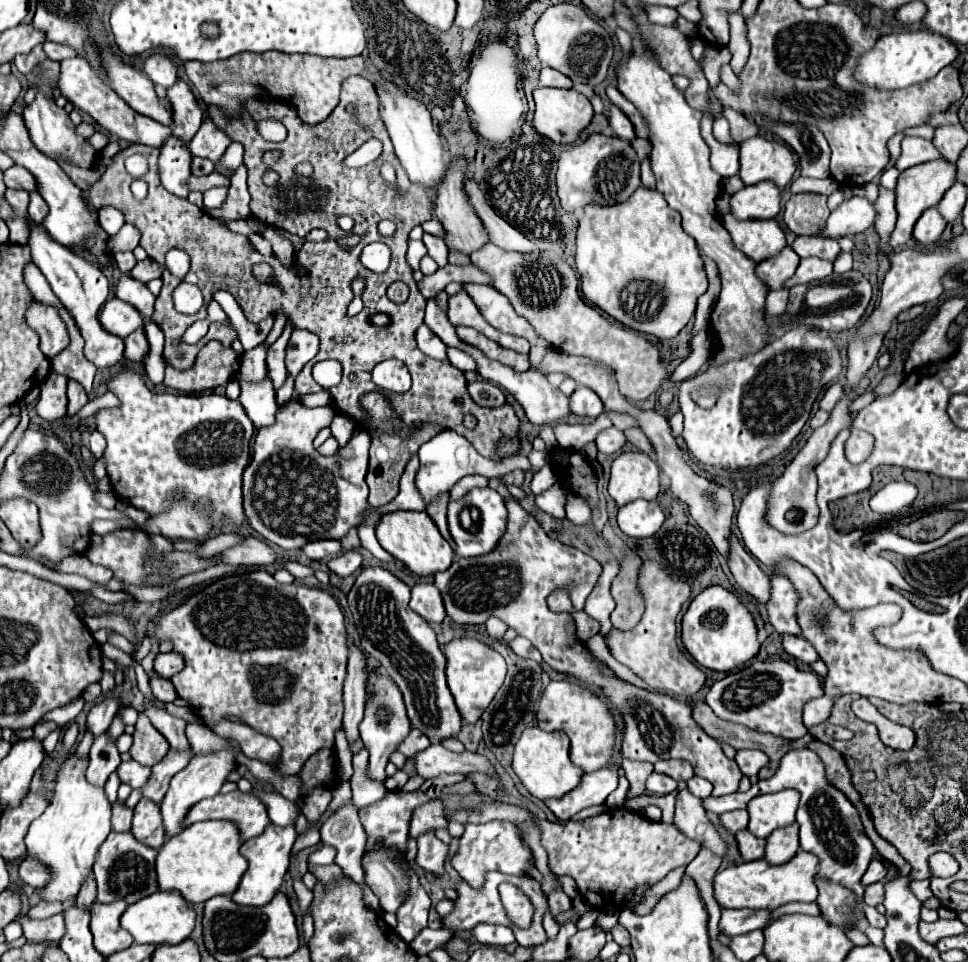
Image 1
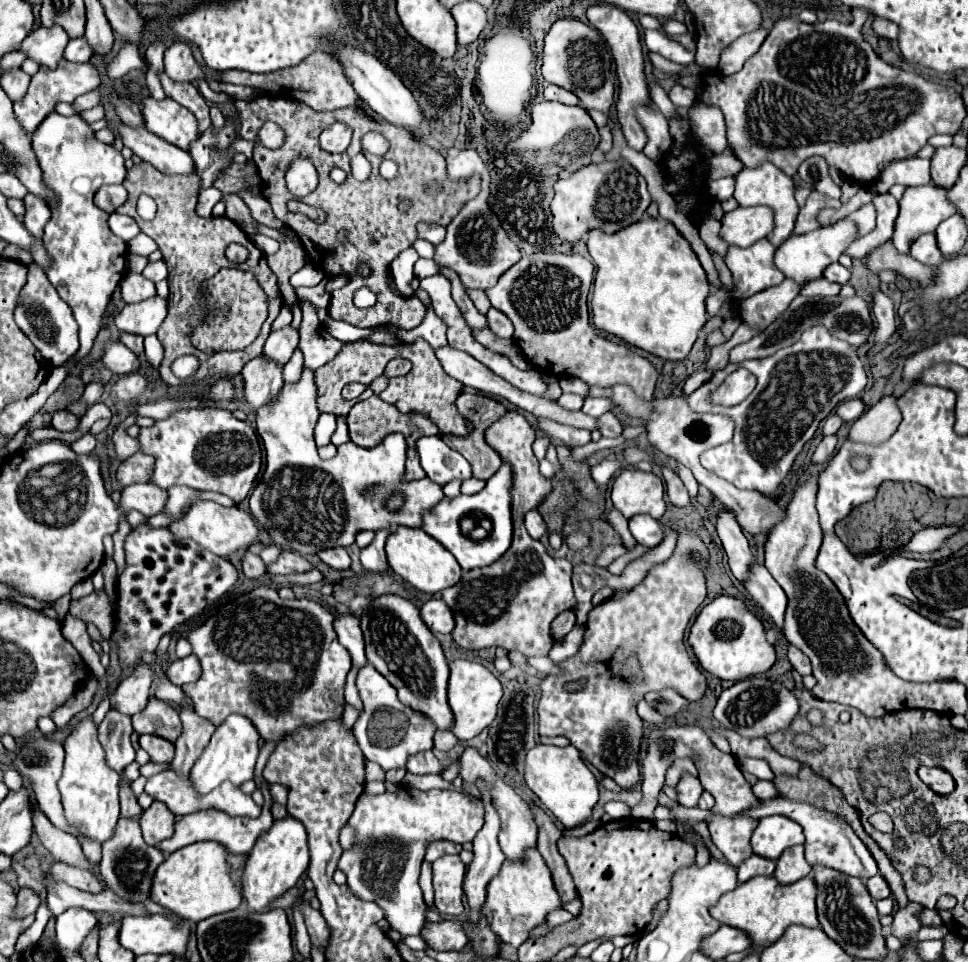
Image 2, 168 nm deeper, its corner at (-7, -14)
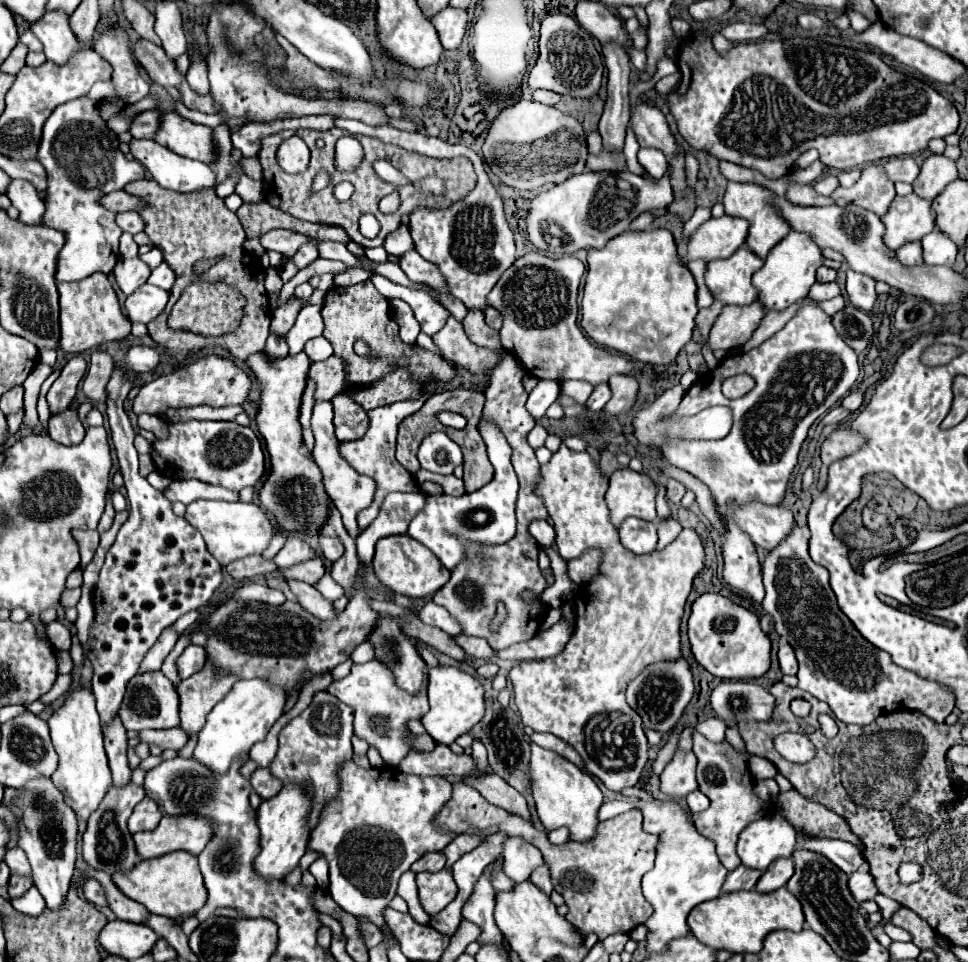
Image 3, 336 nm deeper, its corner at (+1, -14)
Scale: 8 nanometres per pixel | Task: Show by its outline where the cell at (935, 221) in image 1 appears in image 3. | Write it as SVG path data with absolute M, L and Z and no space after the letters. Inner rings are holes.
M908 242L908 244L904 244L902 248L896 250L896 258L898 258L904 266L916 266L916 264L922 264L924 258L922 258L920 242Z

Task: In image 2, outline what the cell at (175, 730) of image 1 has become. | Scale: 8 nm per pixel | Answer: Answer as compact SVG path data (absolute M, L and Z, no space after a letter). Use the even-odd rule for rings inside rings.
M150 696L146 708L132 716L132 726L138 734L156 734L174 742L182 728L178 710L156 696Z

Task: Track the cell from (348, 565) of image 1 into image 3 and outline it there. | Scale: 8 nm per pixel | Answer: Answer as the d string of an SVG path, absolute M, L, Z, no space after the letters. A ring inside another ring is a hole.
M392 492L386 496L378 518L358 534L356 546L358 546L358 558L366 566L372 564L374 558L374 544L384 536L404 534L408 530L410 520L416 516L416 512L424 506L424 492Z

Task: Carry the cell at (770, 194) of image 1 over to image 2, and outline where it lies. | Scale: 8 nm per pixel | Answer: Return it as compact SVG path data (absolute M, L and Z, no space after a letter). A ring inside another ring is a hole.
M764 206L754 208L736 208L722 218L720 238L728 246L746 248L752 246L756 240L766 238L768 232L772 232L772 210Z

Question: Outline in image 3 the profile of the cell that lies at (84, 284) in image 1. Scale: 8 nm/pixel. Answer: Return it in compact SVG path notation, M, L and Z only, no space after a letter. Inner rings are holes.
M132 346L124 356L124 368L136 374L150 372L160 360L160 354L148 346Z

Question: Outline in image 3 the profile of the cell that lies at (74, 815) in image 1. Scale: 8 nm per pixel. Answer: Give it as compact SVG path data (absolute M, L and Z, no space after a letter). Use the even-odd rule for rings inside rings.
M82 688L68 694L64 706L52 714L48 724L50 724L52 744L60 756L58 770L52 774L52 782L64 794L68 806L76 812L76 816L88 822L88 816L100 806L102 796L108 794L108 788L112 784L92 692Z

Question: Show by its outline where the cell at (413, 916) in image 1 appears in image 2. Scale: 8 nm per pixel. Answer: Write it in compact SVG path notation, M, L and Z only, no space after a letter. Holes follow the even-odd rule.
M398 786L396 792L360 796L356 810L348 820L354 828L354 844L342 852L338 868L348 876L350 892L366 902L376 902L384 910L388 924L402 936L420 934L426 924L426 904L418 886L420 864L426 848L434 840L472 842L482 828L484 808L478 798L468 798L460 792L446 790L416 790Z

